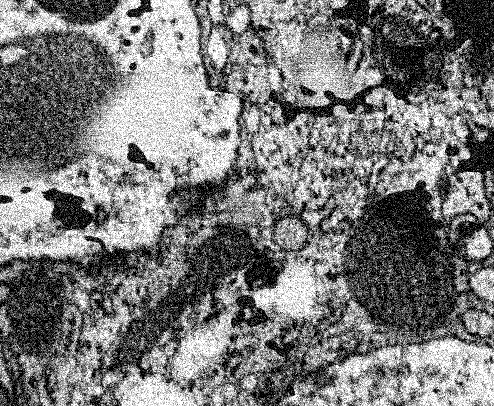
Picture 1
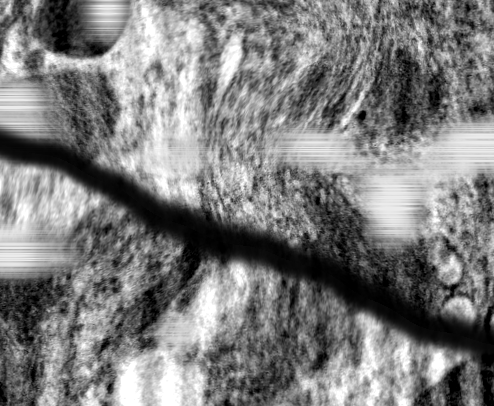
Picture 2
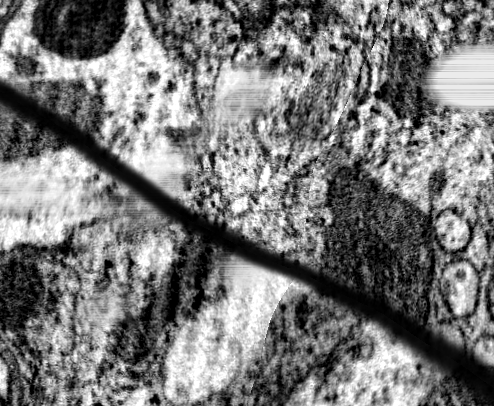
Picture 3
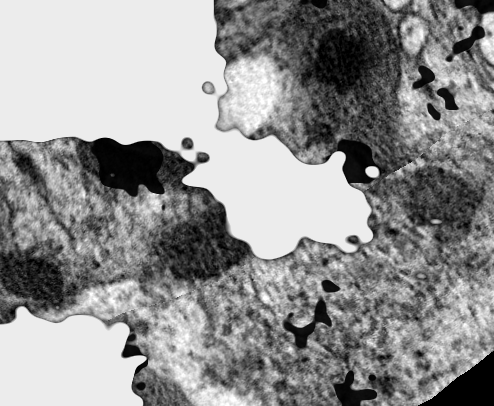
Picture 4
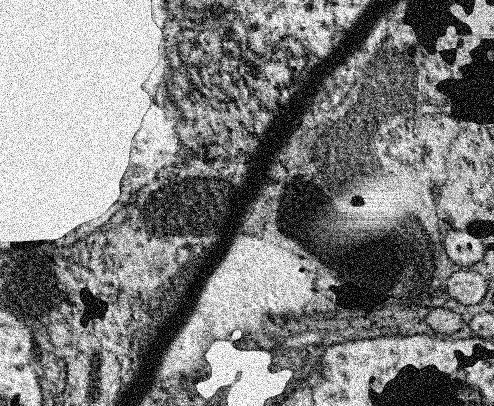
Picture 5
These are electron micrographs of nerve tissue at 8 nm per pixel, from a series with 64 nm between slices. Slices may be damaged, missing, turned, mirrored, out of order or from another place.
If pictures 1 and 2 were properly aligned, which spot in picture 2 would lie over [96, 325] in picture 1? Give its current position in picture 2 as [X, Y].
[91, 308]

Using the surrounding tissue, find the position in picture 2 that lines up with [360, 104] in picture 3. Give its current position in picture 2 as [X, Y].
[334, 122]

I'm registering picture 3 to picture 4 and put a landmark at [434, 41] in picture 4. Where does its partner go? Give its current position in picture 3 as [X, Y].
[476, 213]

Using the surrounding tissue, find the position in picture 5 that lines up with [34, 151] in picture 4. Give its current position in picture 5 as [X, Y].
[107, 396]

